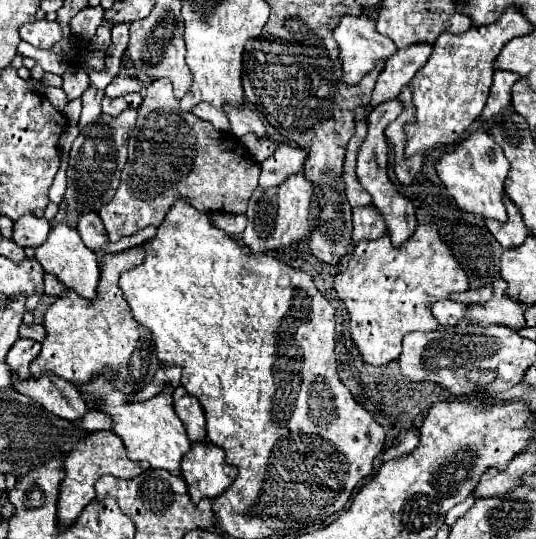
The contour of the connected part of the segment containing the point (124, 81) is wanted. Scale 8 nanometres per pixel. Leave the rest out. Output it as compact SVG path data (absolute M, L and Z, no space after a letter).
M124 53L118 75L105 89L105 95L107 97L119 97L132 92L142 92L144 88L143 84L140 81L137 81L137 79L128 76L124 66L125 61L126 54Z

